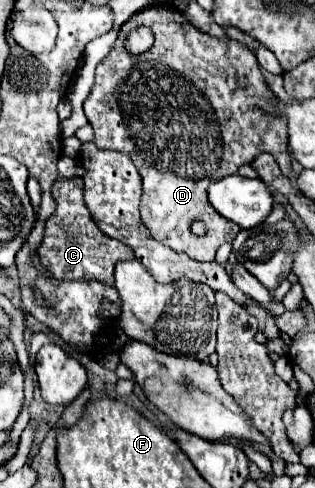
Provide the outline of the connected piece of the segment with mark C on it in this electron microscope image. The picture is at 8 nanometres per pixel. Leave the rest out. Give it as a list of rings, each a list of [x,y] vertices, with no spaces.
[[[81,177],[57,179],[51,193],[57,201],[57,211],[45,223],[45,237],[37,251],[41,265],[51,275],[55,275],[55,279],[75,279],[75,281],[97,279],[101,283],[113,285],[115,265],[119,261],[135,259],[131,247],[125,247],[121,241],[111,239],[103,231],[99,231],[91,213],[87,211]]]

